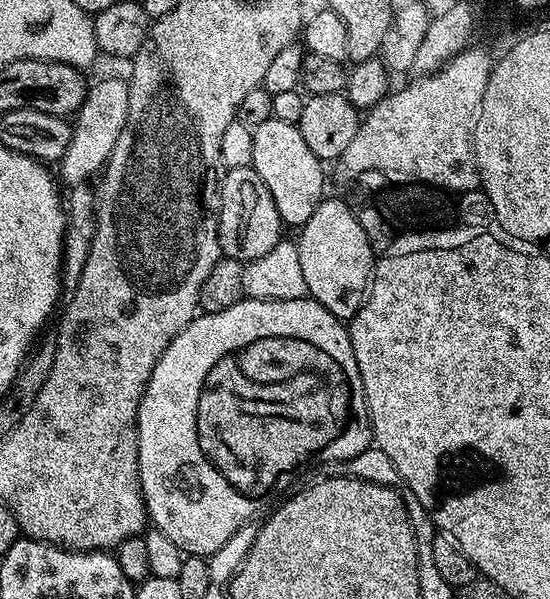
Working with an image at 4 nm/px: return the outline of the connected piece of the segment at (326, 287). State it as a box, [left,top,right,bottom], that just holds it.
[297,198,373,322]

